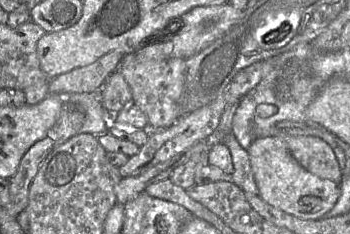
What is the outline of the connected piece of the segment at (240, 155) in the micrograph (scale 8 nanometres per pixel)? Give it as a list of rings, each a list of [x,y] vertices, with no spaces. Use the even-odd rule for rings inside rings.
[[[232,133],[225,136],[221,143],[228,147],[232,156],[234,171],[228,178],[245,194],[259,195],[248,152],[240,146]]]

